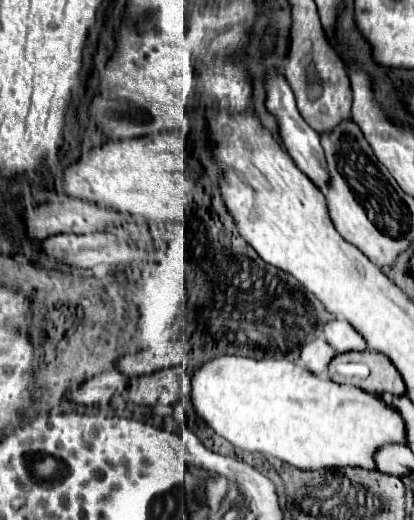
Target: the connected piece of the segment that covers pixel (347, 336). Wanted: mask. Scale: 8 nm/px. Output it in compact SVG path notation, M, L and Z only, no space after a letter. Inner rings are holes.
M334 319L328 321L322 329L324 339L334 347L334 353L346 353L346 351L364 351L366 343L362 339L362 335L358 335L354 331L354 327L350 327L350 323Z

